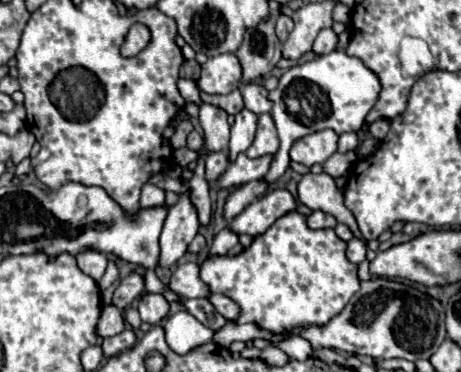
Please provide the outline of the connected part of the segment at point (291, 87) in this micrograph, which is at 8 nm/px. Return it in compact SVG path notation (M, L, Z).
M334 50L314 60L296 64L288 68L286 72L296 72L294 78L284 88L288 98L292 98L292 106L282 114L284 126L294 138L280 138L280 148L274 154L270 170L266 174L268 182L278 180L286 172L290 164L288 150L302 136L318 132L318 130L326 130L326 128L334 130L336 134L358 132L364 124L366 114L370 112L372 104L376 104L378 94L380 94L378 76L370 68L366 68L366 64L360 58L348 56L344 50Z

